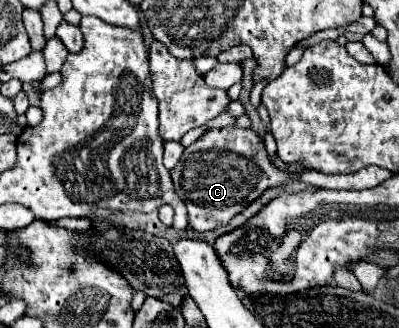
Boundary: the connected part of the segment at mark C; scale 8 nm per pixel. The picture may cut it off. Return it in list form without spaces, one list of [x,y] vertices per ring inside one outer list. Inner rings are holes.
[[[235,125],[207,129],[203,137],[183,151],[183,157],[171,171],[171,177],[175,193],[187,205],[189,227],[195,231],[209,231],[225,225],[267,187],[283,185],[285,181],[293,179],[291,173],[283,173],[271,165],[265,145],[253,129],[241,129]]]

